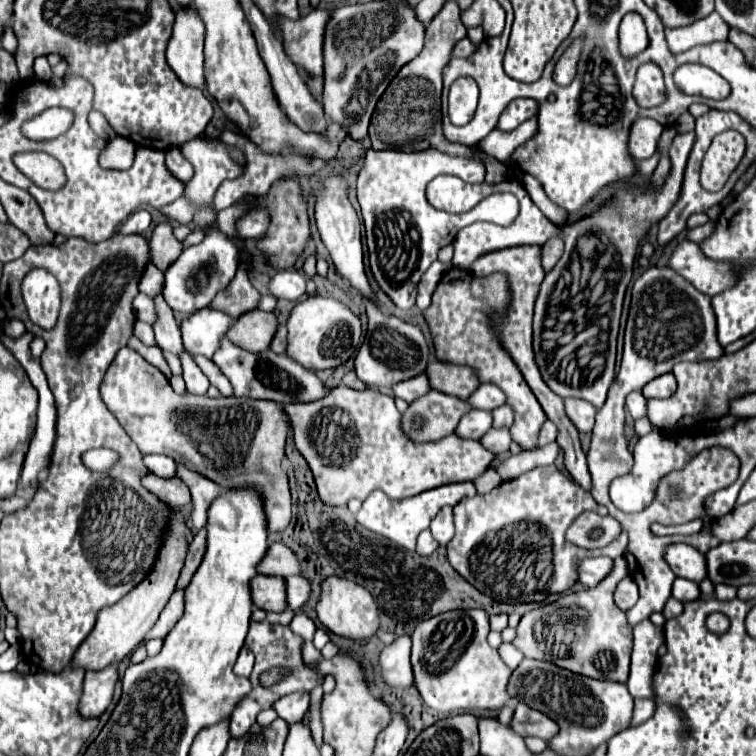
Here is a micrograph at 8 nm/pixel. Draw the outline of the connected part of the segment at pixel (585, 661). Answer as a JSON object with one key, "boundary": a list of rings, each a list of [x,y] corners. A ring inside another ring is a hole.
{"boundary":[[[623,557],[615,559],[613,571],[597,587],[571,591],[551,605],[525,613],[511,643],[529,659],[551,661],[591,679],[627,683],[633,633],[629,621],[625,621],[625,611],[621,611],[613,601],[617,583],[627,575],[627,561]]]}

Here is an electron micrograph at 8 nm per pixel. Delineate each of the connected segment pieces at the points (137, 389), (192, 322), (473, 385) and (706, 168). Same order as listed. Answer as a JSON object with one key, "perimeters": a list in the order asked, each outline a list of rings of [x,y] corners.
{"perimeters":[[[[123,347],[113,359],[101,383],[101,397],[107,409],[117,417],[125,433],[137,443],[141,453],[161,453],[173,457],[177,463],[201,473],[203,477],[215,481],[223,489],[233,489],[233,485],[257,485],[257,493],[265,497],[265,517],[267,529],[283,531],[291,521],[291,493],[287,485],[287,473],[281,463],[285,459],[285,437],[287,437],[287,415],[273,401],[257,401],[247,397],[219,397],[211,399],[207,395],[177,395],[169,385],[169,379],[145,361],[139,353]]],[[[201,309],[185,319],[179,329],[183,337],[183,347],[191,355],[213,357],[215,349],[219,347],[221,337],[225,337],[227,329],[235,323],[229,315],[215,311],[215,309]]],[[[435,359],[429,361],[429,369],[425,369],[425,375],[429,377],[431,389],[461,399],[467,399],[479,387],[479,379],[471,367],[445,365]]],[[[745,145],[713,147],[713,159],[703,159],[701,187],[705,187],[707,191],[719,191],[733,173],[733,169],[737,169],[743,155]]]]}

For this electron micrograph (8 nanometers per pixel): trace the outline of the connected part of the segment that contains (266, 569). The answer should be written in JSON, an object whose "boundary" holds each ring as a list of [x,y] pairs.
{"boundary":[[[271,543],[269,553],[265,553],[265,557],[261,559],[261,565],[257,565],[257,573],[277,575],[277,577],[297,575],[299,573],[299,559],[283,543]]]}

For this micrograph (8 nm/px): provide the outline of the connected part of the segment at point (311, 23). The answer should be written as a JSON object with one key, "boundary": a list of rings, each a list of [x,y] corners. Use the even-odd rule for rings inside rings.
{"boundary":[[[317,9],[297,21],[285,21],[283,33],[279,35],[283,41],[285,55],[295,63],[297,69],[305,69],[305,73],[323,73],[323,33],[329,19],[329,11]]]}

